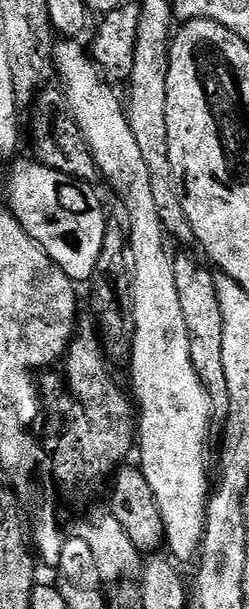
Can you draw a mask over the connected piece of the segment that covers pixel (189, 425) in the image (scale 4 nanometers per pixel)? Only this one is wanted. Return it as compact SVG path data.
M63 39L56 44L55 47L55 71L58 80L61 82L61 88L64 93L67 94L67 102L71 108L71 113L75 117L77 127L81 127L81 131L85 135L87 145L91 149L93 159L97 163L102 180L108 181L109 184L115 188L117 196L123 200L122 208L125 210L127 220L129 222L129 257L133 262L133 276L131 278L131 298L135 304L135 310L133 311L133 319L135 320L135 332L131 339L131 355L129 358L129 366L131 365L131 385L133 390L134 400L137 402L137 457L139 453L139 461L137 461L138 468L142 470L142 473L149 481L150 487L153 489L153 495L155 496L157 507L160 509L161 519L164 520L164 531L166 533L165 545L169 550L170 556L174 558L176 562L182 563L182 561L196 560L197 554L200 552L200 545L203 541L203 532L206 530L206 513L207 502L209 498L209 488L207 489L207 432L213 429L213 410L211 407L211 396L209 391L205 391L205 387L201 383L201 379L197 375L197 371L193 371L193 359L189 355L189 331L185 331L185 315L181 315L181 303L177 303L177 279L173 275L173 257L169 252L167 254L167 244L169 244L168 238L165 236L165 230L161 223L161 215L157 215L157 202L153 200L153 183L151 182L151 176L149 175L149 167L145 167L145 159L141 155L141 147L137 147L137 139L133 139L133 131L129 127L127 122L127 114L125 112L124 102L110 89L112 86L108 84L106 80L101 76L101 70L94 61L91 60L88 50L83 49L78 45L79 41L75 39Z

